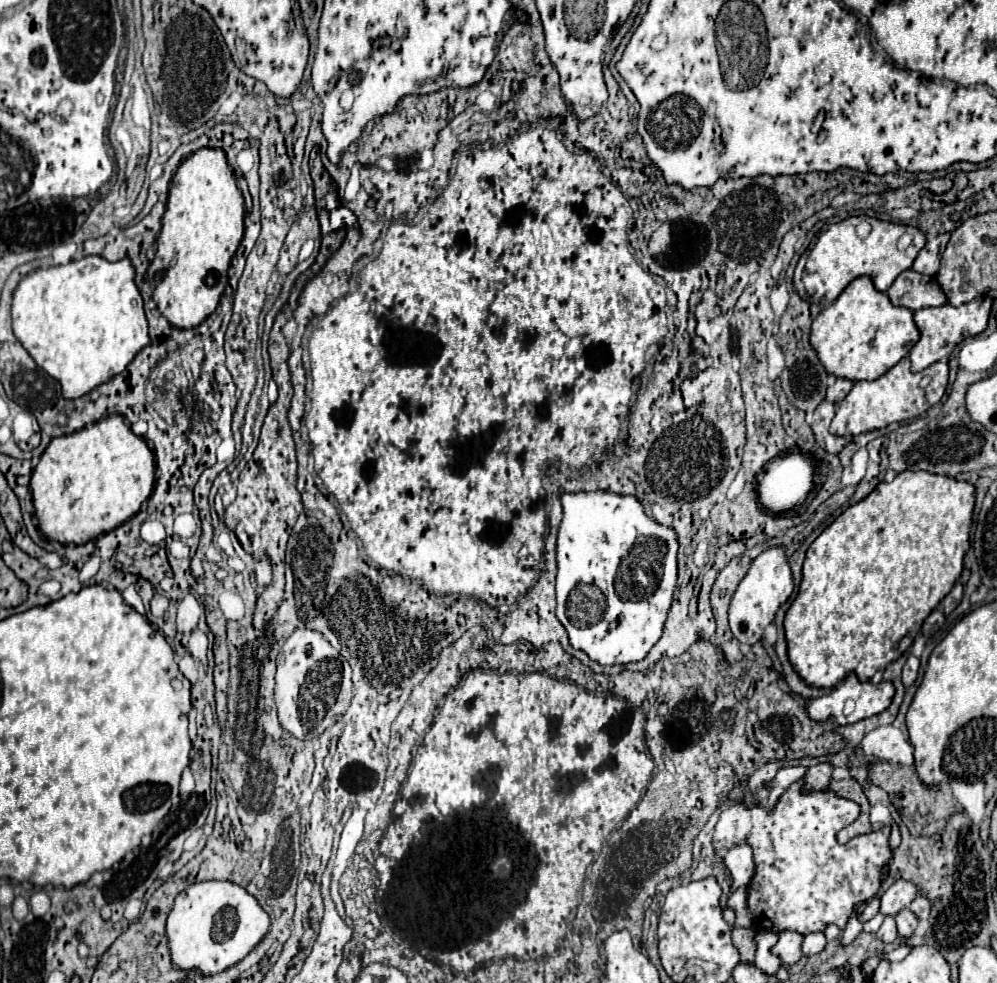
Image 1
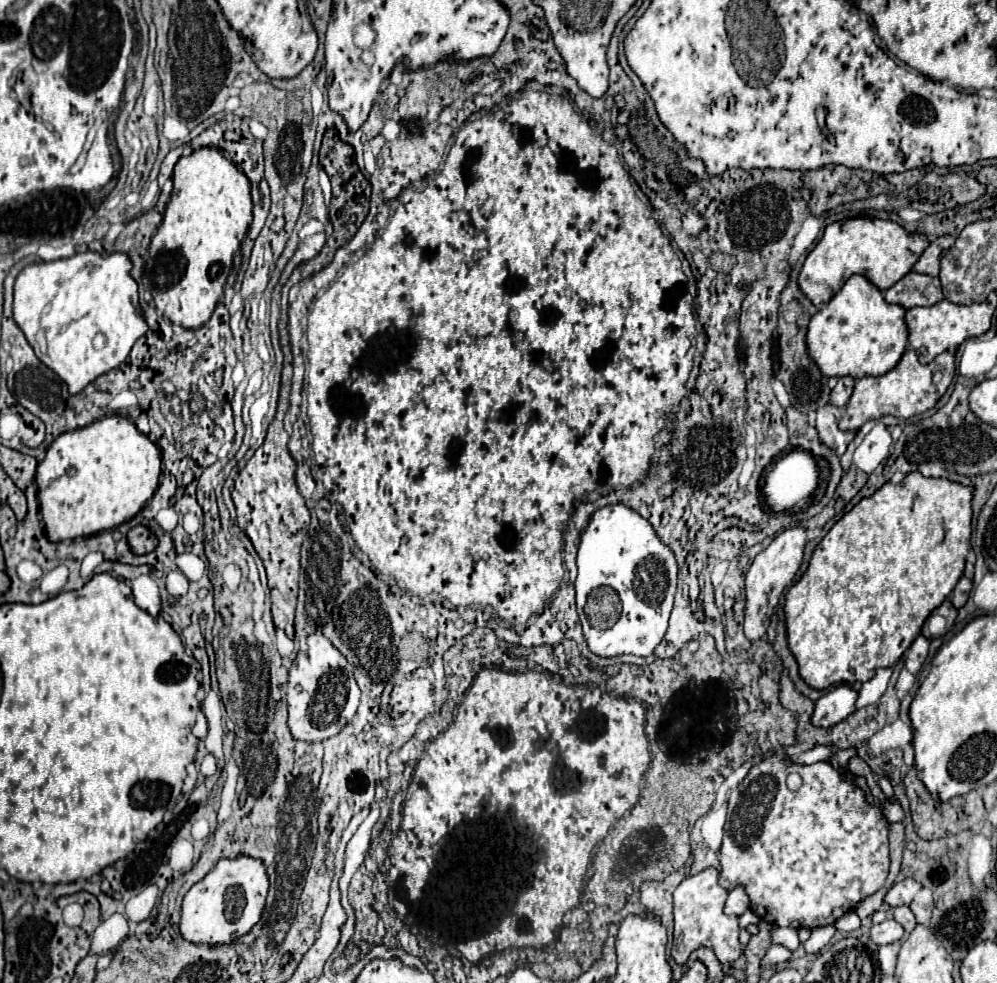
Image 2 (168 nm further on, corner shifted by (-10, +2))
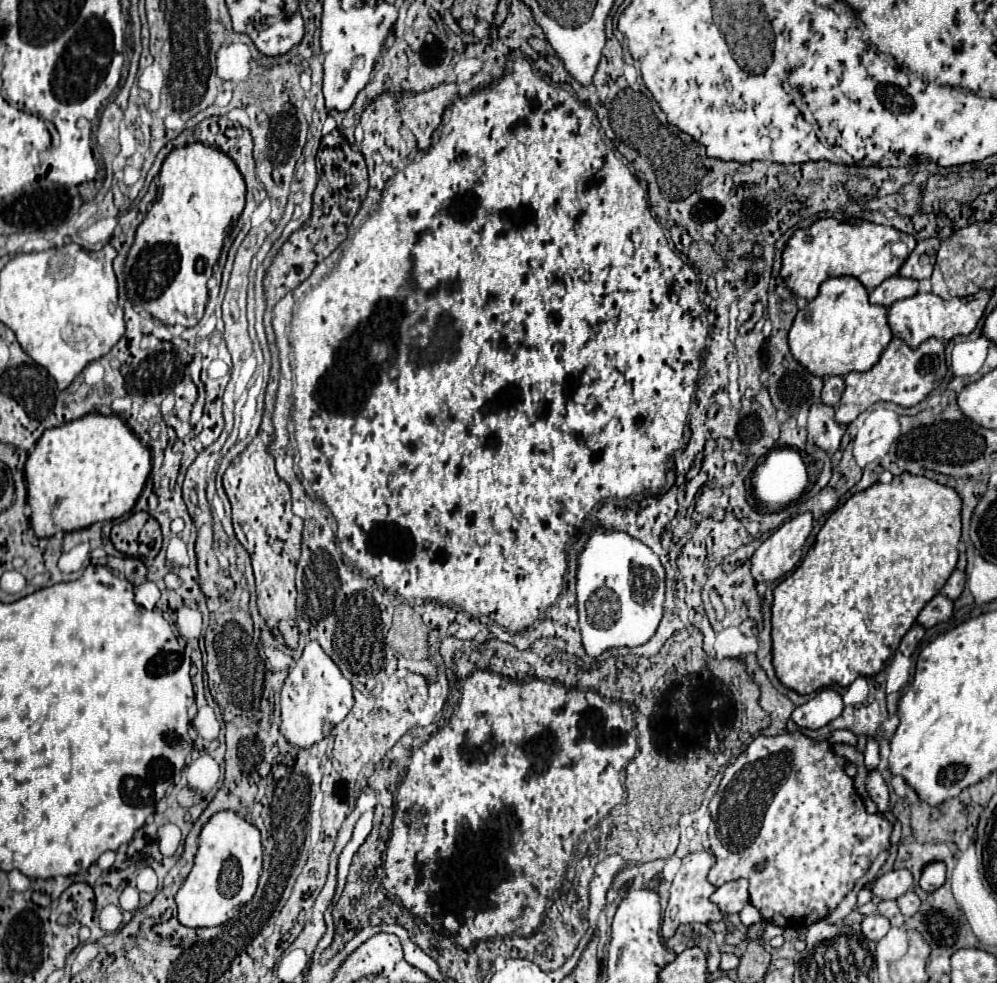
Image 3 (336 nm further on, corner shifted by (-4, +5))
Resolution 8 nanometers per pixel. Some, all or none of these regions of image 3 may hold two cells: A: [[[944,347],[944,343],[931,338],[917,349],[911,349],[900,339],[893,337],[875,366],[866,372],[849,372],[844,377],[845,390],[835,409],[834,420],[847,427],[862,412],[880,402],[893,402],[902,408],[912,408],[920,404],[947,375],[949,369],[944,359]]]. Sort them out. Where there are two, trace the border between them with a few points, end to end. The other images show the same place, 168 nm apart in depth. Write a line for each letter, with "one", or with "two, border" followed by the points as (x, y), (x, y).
A: one

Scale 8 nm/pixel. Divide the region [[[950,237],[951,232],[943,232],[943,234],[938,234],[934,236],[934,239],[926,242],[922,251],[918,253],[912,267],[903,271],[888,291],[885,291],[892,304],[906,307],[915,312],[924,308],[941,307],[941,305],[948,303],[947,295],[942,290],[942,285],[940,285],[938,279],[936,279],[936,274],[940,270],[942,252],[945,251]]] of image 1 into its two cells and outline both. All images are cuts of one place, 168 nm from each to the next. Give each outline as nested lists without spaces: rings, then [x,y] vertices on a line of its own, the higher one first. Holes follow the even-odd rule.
[[[943,232],[943,234],[938,234],[934,236],[934,239],[926,242],[926,245],[918,253],[918,257],[912,264],[912,270],[935,277],[938,270],[940,270],[942,252],[945,251],[950,237],[951,232]]]
[[[912,268],[903,271],[885,292],[892,304],[906,307],[912,312],[948,303],[947,295],[936,276],[923,275]]]

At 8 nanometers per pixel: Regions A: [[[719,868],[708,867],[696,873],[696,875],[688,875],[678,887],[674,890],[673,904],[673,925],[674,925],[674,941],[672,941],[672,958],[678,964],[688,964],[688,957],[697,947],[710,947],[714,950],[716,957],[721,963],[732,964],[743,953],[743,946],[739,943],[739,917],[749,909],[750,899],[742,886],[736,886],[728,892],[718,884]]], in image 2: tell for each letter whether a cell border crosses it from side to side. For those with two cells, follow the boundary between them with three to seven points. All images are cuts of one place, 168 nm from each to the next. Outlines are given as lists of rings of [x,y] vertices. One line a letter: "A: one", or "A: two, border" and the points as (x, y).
A: two, border (728, 892), (723, 904), (723, 910), (727, 914), (738, 917)

